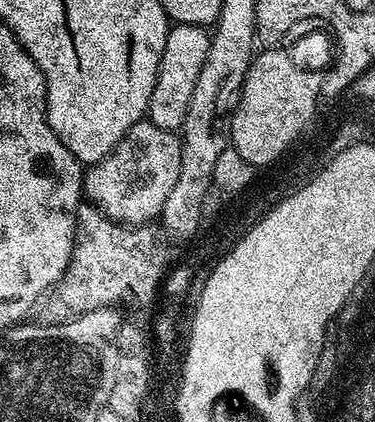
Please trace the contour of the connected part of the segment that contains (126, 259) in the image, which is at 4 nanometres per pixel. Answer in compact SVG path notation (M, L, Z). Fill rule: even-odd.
M100 212L92 213L80 215L77 237L73 240L73 259L44 303L50 323L69 322L87 312L113 308L128 298L148 307L158 297L157 275L163 276L163 269L160 246L154 242L157 230L145 224L122 224Z

